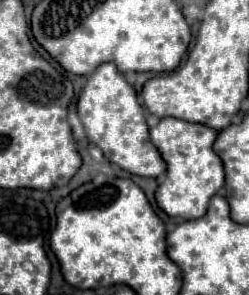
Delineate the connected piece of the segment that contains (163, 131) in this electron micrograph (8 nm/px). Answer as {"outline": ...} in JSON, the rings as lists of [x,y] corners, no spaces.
{"outline":[[[163,118],[155,128],[151,128],[151,140],[167,162],[167,174],[165,180],[159,184],[155,198],[169,216],[181,216],[185,220],[205,216],[211,196],[223,188],[225,170],[223,160],[213,152],[215,138],[217,130],[179,118]]]}

